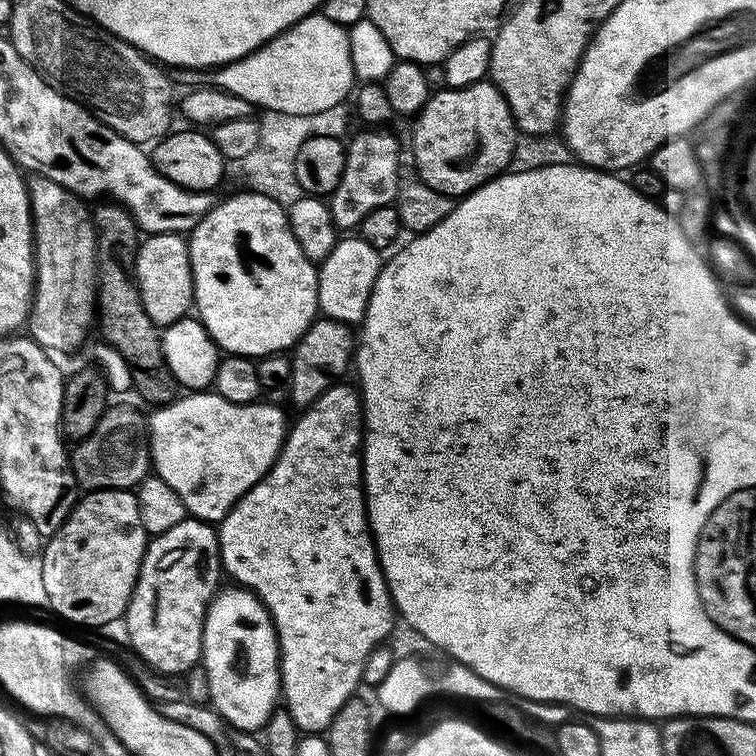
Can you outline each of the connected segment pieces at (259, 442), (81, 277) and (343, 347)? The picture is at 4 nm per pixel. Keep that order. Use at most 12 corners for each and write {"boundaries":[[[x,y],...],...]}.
{"boundaries":[[[189,391],[147,417],[151,471],[219,522],[272,469],[283,407]],[[27,186],[36,274],[26,328],[72,352],[94,324],[96,228],[83,199]],[[325,316],[291,351],[289,401],[305,409],[341,381],[356,345]]]}

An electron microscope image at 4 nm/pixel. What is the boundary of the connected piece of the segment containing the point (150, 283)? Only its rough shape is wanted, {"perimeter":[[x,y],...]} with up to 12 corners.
{"perimeter":[[149,235],[136,285],[157,326],[193,311],[188,240]]}

